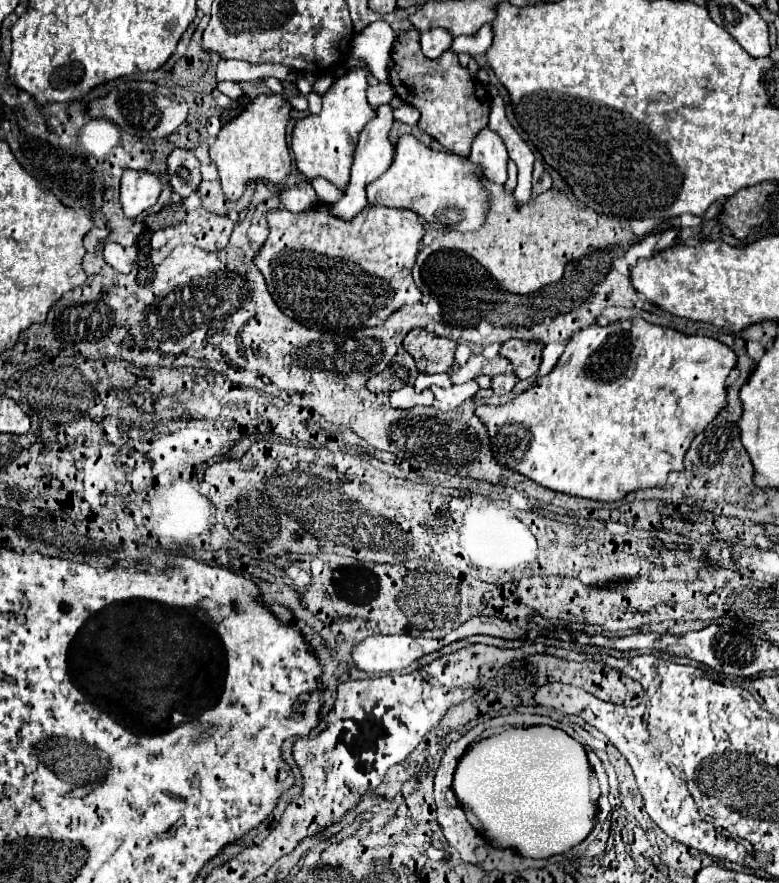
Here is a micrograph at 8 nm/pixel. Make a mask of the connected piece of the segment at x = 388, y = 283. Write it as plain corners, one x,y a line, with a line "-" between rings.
318,202
304,212
290,212
280,206
268,212
268,228
268,240
254,258
254,264
264,274
268,290
280,310
298,320
304,328
320,328
320,332
352,332
346,324
334,324
334,310
342,310
352,304
354,310
350,310
350,322
354,322
354,328
372,328
384,324
402,306
410,306
420,300
420,290
412,280
412,268
426,228
420,216
408,208
366,206
352,220
338,220
332,216
330,204
324,202

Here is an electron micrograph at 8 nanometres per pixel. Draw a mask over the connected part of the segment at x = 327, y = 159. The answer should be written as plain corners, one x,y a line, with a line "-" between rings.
354,66
344,72
344,76
336,78
330,86
330,90
324,94
324,106
320,114
310,114
296,122
292,132
292,150
296,156
298,170
308,178
322,176
336,184
340,190
346,188
350,180
350,166
354,148
358,142
358,134
362,128
376,116
376,110
366,100
368,90
368,66

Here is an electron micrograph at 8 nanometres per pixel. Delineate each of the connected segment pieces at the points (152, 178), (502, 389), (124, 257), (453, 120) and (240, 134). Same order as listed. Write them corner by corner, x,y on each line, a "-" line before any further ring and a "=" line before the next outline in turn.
126,168
120,184
120,202
128,218
136,218
148,208
152,208
162,192
162,180
158,174
148,170
136,172
=
508,370
508,372
504,372
504,374
500,374
500,376
494,376
494,380
492,380
492,388
494,388
494,394
506,394
506,392
510,392
512,388
514,388
514,384
516,384
518,380
516,380
516,376
512,376
512,370
=
106,244
104,246
104,260
112,266
112,268
116,268
118,272
122,272
122,274
128,274
130,270
132,270
132,266
134,266
134,262
132,262
132,258
126,254
126,250
122,248
122,246
118,246
118,244
=
400,30
392,44
388,74
396,96
420,112
418,128
438,140
448,152
468,156
472,140
488,124
490,98
486,98
486,92
482,98
482,84
458,62
456,52
446,50
440,58
428,60
420,50
420,34
416,30
=
282,82
282,94
260,94
234,120
224,124
216,142
210,146
210,158
218,166
222,188
228,200
238,200
248,180
264,180
286,184
290,176
290,152
286,144
286,126
290,122
292,104
288,96
296,96
294,82

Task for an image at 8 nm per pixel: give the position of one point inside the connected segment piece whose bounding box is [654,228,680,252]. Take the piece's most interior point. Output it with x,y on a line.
669,237

